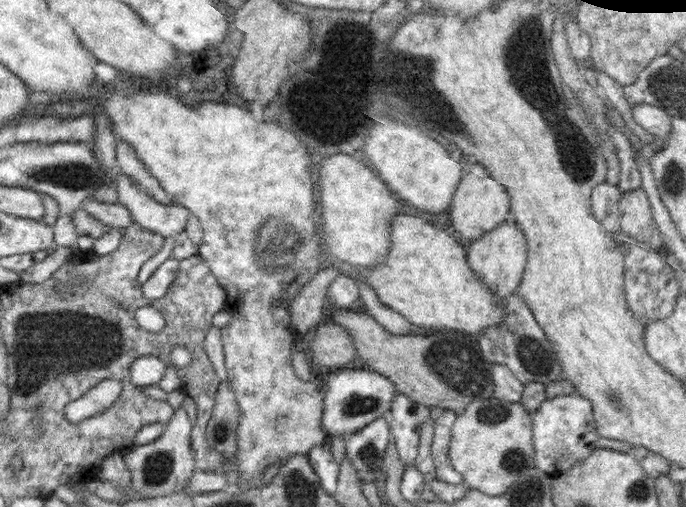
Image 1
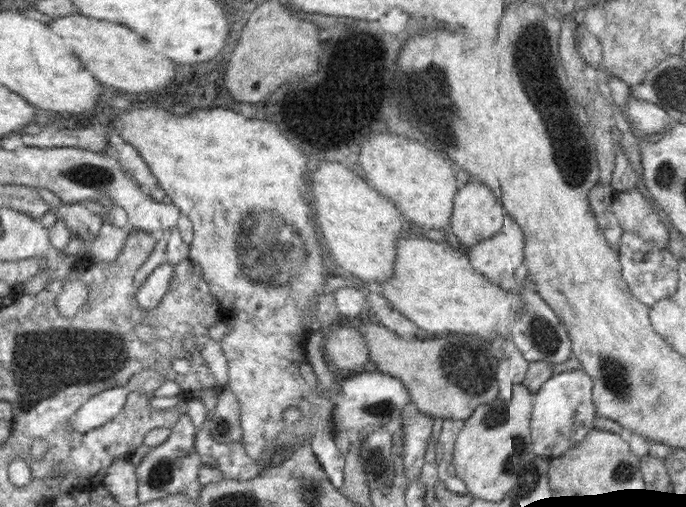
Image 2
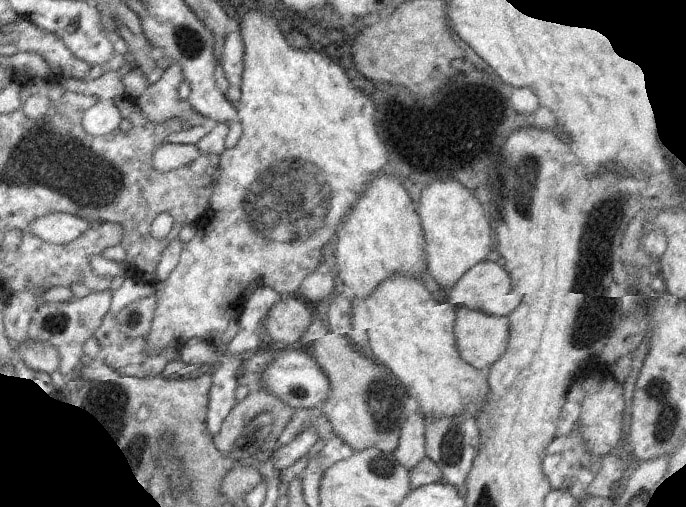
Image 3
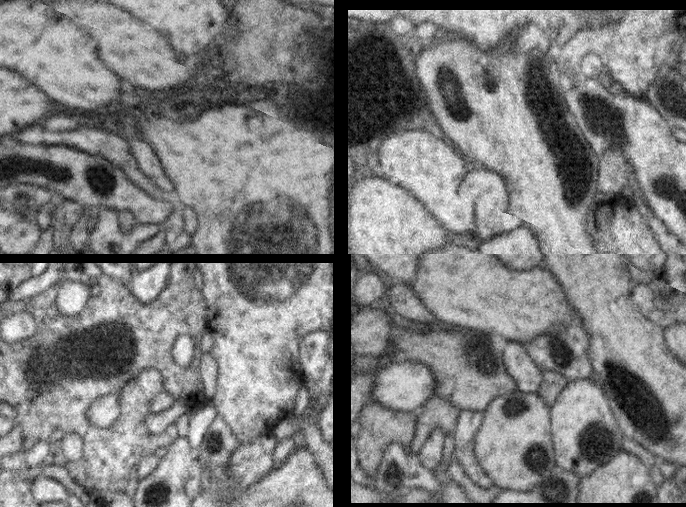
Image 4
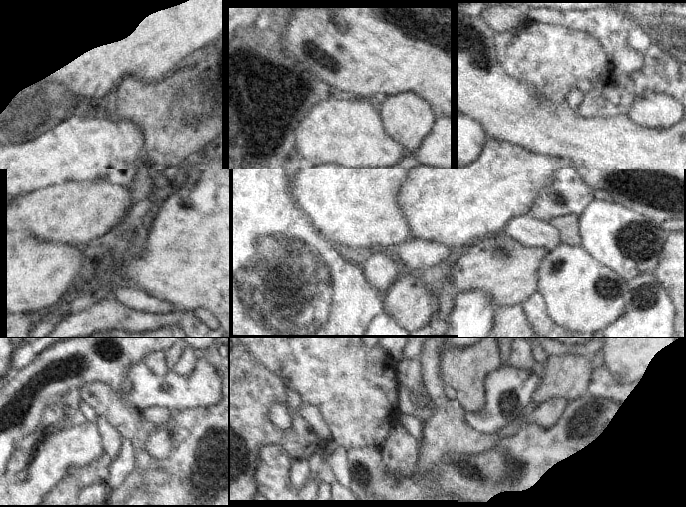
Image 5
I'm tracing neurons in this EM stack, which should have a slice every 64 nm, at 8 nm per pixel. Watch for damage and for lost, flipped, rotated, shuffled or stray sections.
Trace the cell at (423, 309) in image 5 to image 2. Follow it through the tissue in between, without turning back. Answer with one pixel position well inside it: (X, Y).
(345, 350)

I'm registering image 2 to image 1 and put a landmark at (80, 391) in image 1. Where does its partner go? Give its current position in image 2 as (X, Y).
(79, 404)

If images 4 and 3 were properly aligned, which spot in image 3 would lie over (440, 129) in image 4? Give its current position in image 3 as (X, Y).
(495, 210)

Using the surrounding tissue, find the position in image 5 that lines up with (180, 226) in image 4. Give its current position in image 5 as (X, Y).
(205, 331)

